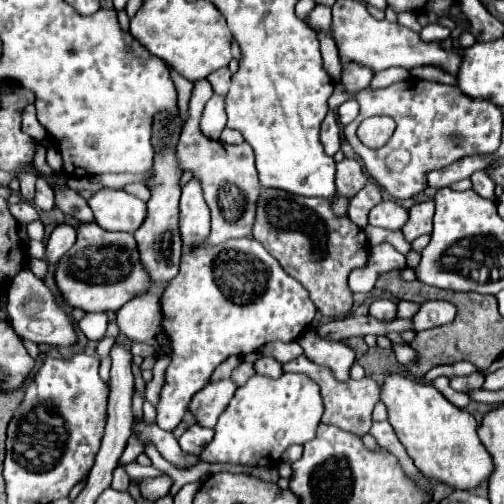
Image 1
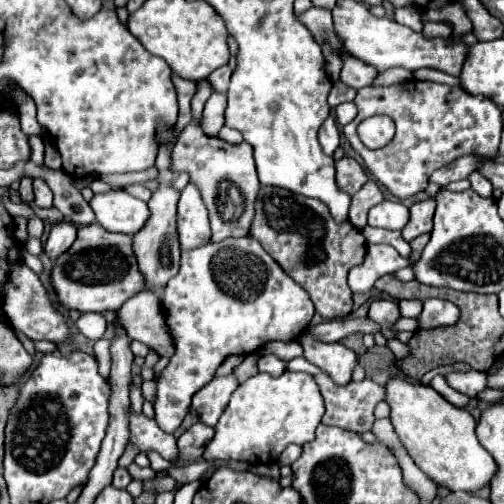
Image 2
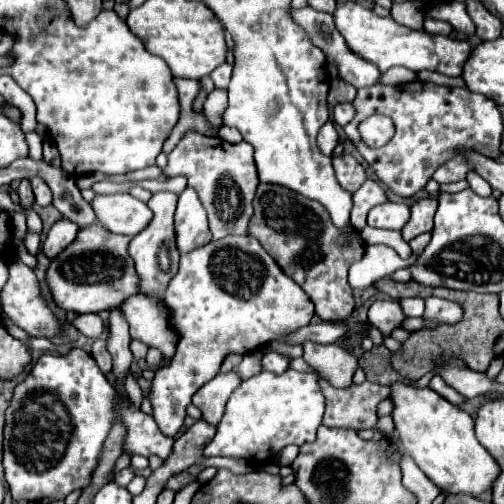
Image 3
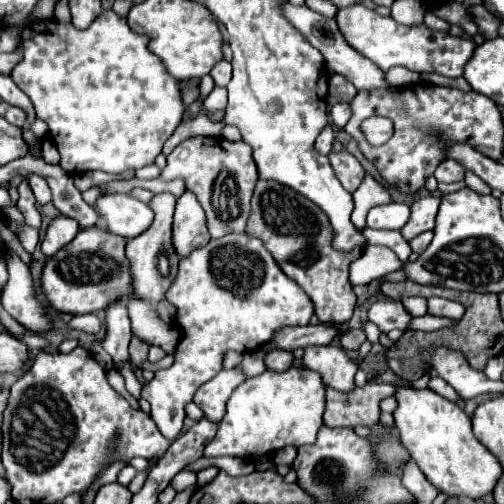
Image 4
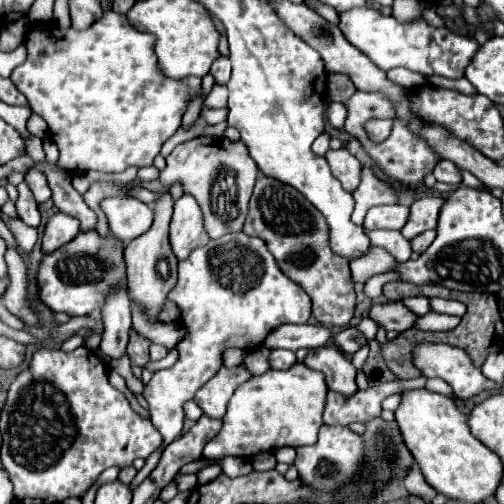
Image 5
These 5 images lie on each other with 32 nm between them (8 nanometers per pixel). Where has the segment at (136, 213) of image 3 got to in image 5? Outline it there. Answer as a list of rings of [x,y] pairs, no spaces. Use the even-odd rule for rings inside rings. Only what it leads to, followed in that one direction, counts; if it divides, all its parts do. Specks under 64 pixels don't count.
[[[128,194],[104,198],[100,202],[100,210],[108,218],[110,232],[116,238],[120,238],[124,244],[144,234],[152,226],[152,218],[154,218],[154,210],[148,204]]]

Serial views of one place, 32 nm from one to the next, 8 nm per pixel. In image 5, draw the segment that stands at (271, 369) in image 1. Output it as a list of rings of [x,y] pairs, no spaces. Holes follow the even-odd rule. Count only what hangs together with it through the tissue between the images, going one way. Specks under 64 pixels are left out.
[[[270,350],[268,362],[272,370],[288,370],[292,364],[296,364],[296,356],[290,350]]]

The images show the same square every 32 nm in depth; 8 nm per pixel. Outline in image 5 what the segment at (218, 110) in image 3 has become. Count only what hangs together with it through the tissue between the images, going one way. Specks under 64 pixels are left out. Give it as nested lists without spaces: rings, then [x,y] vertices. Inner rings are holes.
[[[214,84],[212,92],[204,100],[204,104],[208,104],[208,108],[224,108],[226,102],[228,102],[228,88],[218,86],[218,84]]]

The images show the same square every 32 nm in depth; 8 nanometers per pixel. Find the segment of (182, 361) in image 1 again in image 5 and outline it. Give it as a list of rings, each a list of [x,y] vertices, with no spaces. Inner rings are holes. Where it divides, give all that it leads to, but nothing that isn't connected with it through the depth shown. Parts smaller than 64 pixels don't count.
[[[244,232],[238,234],[226,234],[218,240],[210,240],[206,246],[196,248],[186,260],[178,264],[178,282],[172,288],[172,294],[168,294],[168,300],[172,300],[180,308],[180,324],[186,328],[188,336],[180,340],[178,348],[178,362],[168,370],[154,372],[152,380],[144,386],[142,396],[150,404],[150,420],[158,428],[158,432],[164,438],[162,448],[153,452],[146,460],[144,467],[138,471],[130,488],[133,491],[142,483],[157,466],[163,450],[172,440],[176,440],[182,432],[184,422],[184,402],[192,400],[196,390],[206,384],[222,366],[222,354],[228,348],[240,348],[240,350],[252,350],[262,346],[262,340],[276,330],[280,324],[306,324],[312,314],[312,304],[308,294],[292,282],[276,264],[274,256],[268,252],[266,244],[260,238],[246,236]]]

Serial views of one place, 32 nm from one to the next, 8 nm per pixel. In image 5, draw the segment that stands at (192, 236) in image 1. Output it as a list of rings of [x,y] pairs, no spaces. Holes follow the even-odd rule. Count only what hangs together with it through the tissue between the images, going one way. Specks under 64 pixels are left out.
[[[184,194],[176,200],[174,216],[170,224],[170,244],[178,260],[184,260],[194,248],[208,244],[208,232],[202,222],[200,206],[196,204],[194,196]]]

